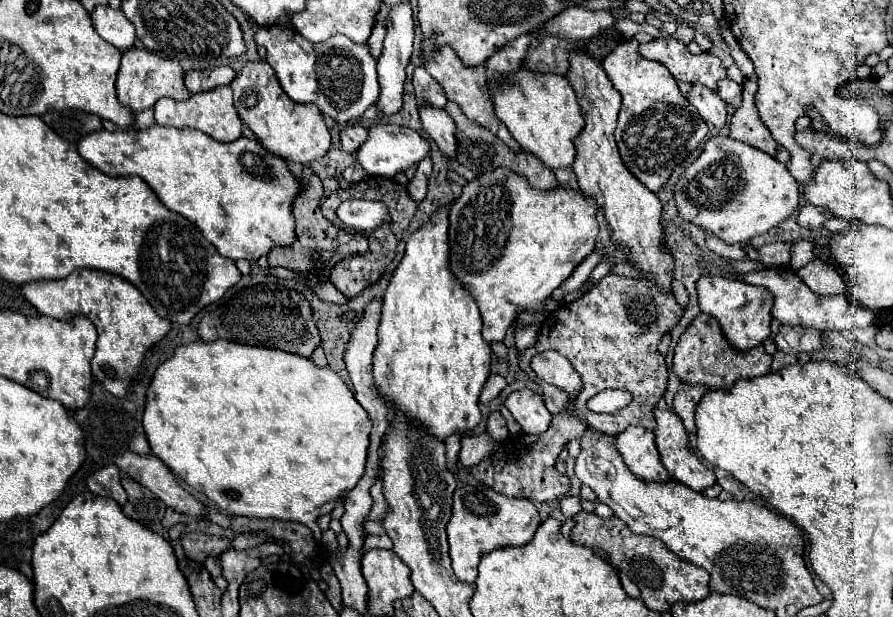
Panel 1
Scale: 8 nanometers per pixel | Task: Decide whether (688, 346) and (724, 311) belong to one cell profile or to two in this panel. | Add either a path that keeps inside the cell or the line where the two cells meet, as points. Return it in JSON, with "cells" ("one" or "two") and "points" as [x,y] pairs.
{"cells":"two","points":[[702,312],[713,314],[713,317],[719,320],[722,332],[729,340],[729,343],[733,344],[733,347],[747,352],[749,349],[763,344]]}

